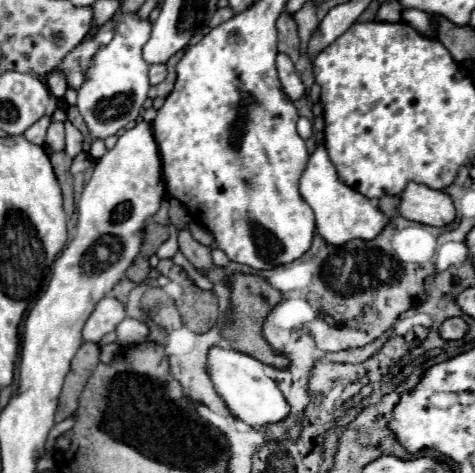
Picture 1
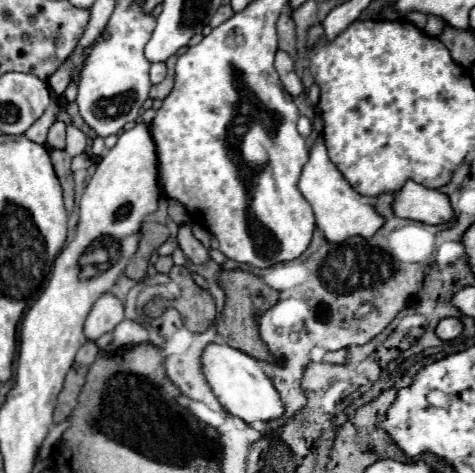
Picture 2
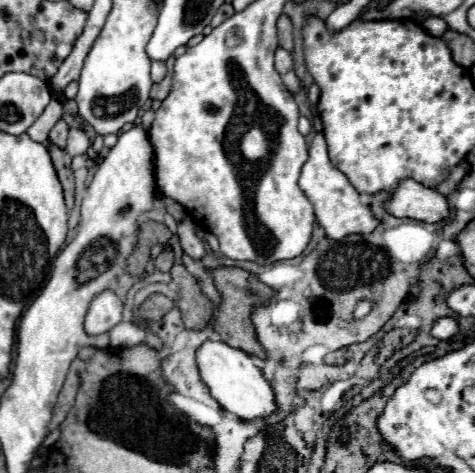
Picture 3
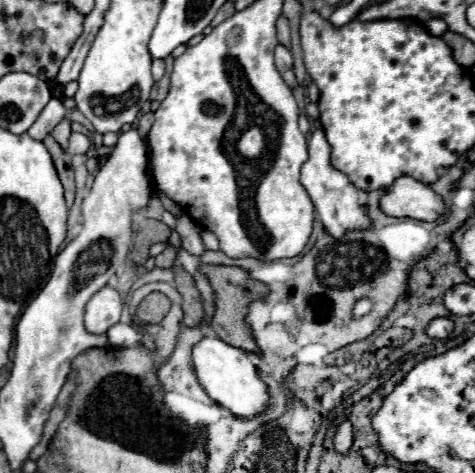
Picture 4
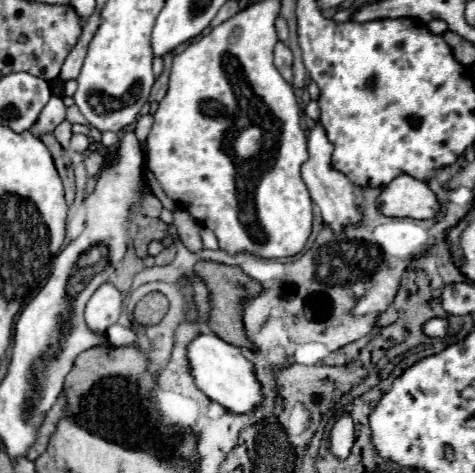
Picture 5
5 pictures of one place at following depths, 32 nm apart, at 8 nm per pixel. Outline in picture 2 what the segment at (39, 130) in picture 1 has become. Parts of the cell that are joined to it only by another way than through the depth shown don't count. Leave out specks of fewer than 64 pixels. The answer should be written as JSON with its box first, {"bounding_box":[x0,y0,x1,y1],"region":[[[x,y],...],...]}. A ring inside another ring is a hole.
{"bounding_box":[26,102,60,144],"region":[[[54,102],[46,108],[46,112],[26,130],[26,136],[32,140],[32,142],[38,142],[38,144],[44,144],[46,142],[46,136],[48,136],[48,128],[56,122],[56,116],[60,112],[60,106]]]}

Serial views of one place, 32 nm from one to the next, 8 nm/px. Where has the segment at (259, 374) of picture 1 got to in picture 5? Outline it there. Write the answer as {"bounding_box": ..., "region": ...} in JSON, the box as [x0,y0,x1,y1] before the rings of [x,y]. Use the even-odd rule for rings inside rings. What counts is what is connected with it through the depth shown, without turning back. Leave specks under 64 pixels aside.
{"bounding_box":[186,334,262,414],"region":[[[198,334],[186,348],[188,368],[196,386],[214,402],[222,404],[226,410],[244,414],[254,410],[262,402],[260,382],[254,376],[252,362],[234,344],[224,342],[216,334]]]}

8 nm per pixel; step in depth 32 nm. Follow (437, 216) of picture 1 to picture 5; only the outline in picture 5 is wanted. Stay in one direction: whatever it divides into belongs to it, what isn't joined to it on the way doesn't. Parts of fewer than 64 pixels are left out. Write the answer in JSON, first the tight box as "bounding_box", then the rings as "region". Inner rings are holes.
{"bounding_box":[376,174,440,220],"region":[[[400,174],[382,188],[380,196],[376,198],[376,208],[384,216],[426,220],[436,216],[440,204],[426,182]]]}

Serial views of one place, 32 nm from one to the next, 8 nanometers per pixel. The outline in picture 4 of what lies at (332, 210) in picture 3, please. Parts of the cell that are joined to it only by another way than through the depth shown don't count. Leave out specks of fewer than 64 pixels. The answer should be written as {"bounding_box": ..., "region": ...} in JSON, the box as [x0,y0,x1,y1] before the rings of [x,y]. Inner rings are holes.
{"bounding_box":[300,128,368,236],"region":[[[322,128],[312,130],[310,140],[308,140],[308,152],[310,152],[310,158],[302,166],[300,182],[304,184],[306,192],[310,194],[310,200],[314,202],[326,232],[330,232],[332,236],[344,236],[344,232],[348,232],[352,228],[368,228],[368,214],[366,214],[366,208],[360,204],[360,192],[348,180],[348,176],[344,176],[340,170],[332,168],[330,144],[328,144]]]}

